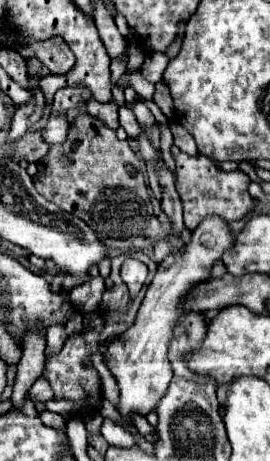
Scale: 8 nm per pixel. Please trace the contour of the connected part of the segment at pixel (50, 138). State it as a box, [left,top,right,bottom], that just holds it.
[42,109,70,145]

